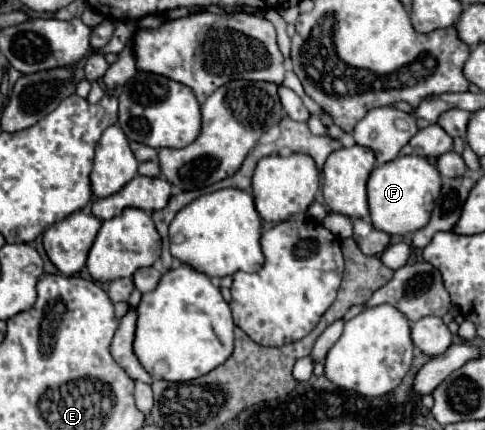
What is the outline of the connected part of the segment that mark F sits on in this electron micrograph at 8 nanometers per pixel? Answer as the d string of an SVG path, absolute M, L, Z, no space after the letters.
M403 155L373 169L367 181L367 197L373 227L389 235L407 235L429 223L435 199L441 193L441 173L425 157Z

